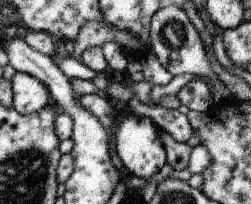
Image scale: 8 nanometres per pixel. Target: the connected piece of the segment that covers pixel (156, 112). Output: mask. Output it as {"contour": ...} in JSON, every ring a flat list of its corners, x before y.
{"contour":[[136,98,129,99,126,105,131,113,151,118,159,130,168,133,177,143,185,143,193,134,184,109,163,108,158,103,149,107]]}

